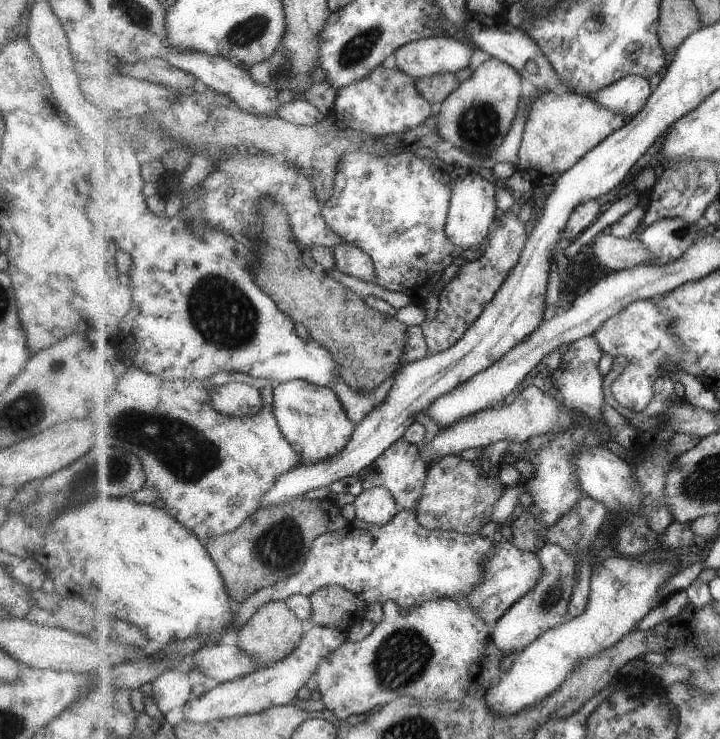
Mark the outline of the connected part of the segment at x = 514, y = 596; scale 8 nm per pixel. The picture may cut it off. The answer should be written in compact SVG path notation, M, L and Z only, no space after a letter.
M503 540L495 544L495 554L486 563L486 578L469 597L465 597L489 624L495 624L544 577L544 564L536 552L521 550Z

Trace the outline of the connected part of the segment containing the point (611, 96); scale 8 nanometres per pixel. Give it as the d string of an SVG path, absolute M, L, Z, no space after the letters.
M629 75L586 97L591 97L615 114L634 117L646 108L653 92L648 79Z

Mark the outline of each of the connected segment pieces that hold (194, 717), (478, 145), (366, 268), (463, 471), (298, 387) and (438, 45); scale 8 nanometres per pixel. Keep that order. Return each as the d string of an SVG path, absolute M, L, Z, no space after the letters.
M311 624L303 635L297 649L287 658L277 661L270 667L257 669L244 677L221 684L211 685L202 697L192 698L185 706L185 720L196 723L206 723L214 720L250 715L274 706L292 705L299 696L299 690L307 686L311 678L315 679L320 662L328 658L330 653L341 648L347 641L347 632L337 627L324 627Z
M491 57L481 63L474 75L438 105L438 133L447 143L460 148L476 159L488 159L505 142L517 119L522 100L522 75L510 63Z
M335 237L337 244L334 246L336 269L349 276L357 277L366 282L376 283L377 275L374 260L367 251L358 244Z
M447 455L429 465L422 497L414 508L418 521L432 531L457 531L464 535L479 533L492 521L494 506L506 490L499 475L485 474L476 460Z
M301 379L281 383L274 390L274 409L277 424L279 424L283 434L286 435L286 438L302 456L300 464L303 464L303 462L311 464L326 461L334 457L344 450L355 432L356 424L347 412L343 410L343 404L341 404L338 394L331 387L322 387Z
M429 37L413 41L402 46L394 54L391 64L418 80L423 77L434 77L442 73L455 73L471 66L473 47L465 41L453 37Z

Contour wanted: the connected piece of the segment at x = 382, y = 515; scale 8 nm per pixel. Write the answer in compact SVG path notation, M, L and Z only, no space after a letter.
M373 485L355 497L356 521L360 524L385 526L402 509L393 493L384 486Z

